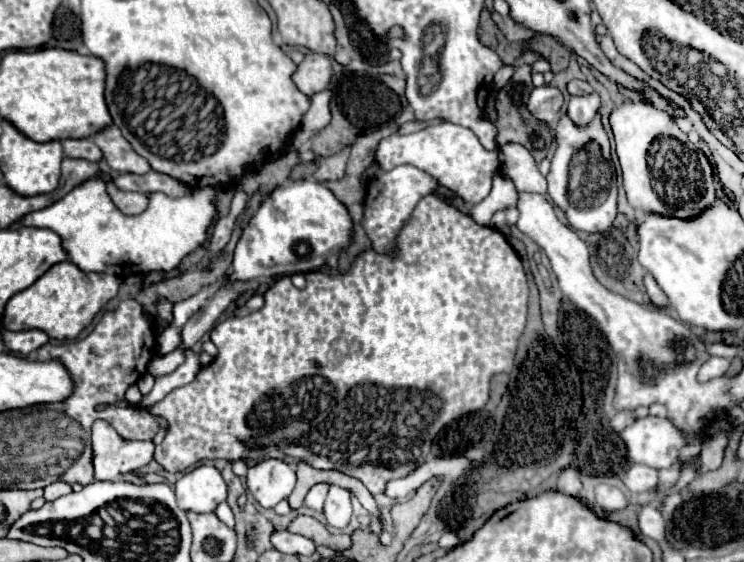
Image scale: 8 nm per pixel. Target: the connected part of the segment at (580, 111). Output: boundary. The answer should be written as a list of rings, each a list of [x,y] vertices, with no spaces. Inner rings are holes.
[[[593,92],[589,96],[571,96],[567,102],[567,114],[575,126],[589,126],[599,108],[599,96]]]

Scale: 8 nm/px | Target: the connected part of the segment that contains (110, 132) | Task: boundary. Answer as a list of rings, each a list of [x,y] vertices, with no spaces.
[[[111,124],[109,128],[91,136],[91,140],[95,140],[95,144],[101,148],[103,158],[113,170],[131,172],[131,174],[147,174],[151,170],[149,162],[131,148],[131,144],[123,138],[117,126]]]

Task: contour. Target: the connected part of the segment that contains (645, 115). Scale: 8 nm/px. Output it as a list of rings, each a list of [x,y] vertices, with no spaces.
[[[623,102],[609,114],[615,148],[623,170],[623,186],[633,208],[665,216],[691,218],[715,200],[715,180],[705,154],[695,150],[675,120],[643,102]]]

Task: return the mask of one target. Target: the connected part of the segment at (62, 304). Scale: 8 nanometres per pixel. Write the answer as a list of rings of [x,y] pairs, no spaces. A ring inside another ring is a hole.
[[[73,262],[53,264],[33,286],[17,292],[5,306],[3,326],[9,330],[37,328],[49,334],[53,340],[73,340],[81,334],[85,326],[93,322],[97,312],[117,296],[119,290],[117,276],[103,273],[81,272]]]

